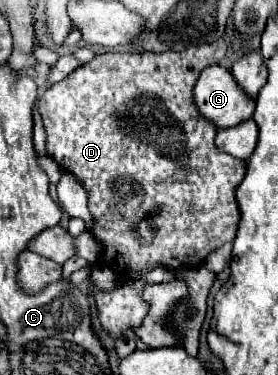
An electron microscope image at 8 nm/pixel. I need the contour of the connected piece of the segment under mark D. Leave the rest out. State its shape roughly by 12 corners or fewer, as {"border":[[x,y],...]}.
{"border":[[224,39],[102,53],[38,101],[88,195],[102,329],[232,243],[244,161],[192,101]]}

